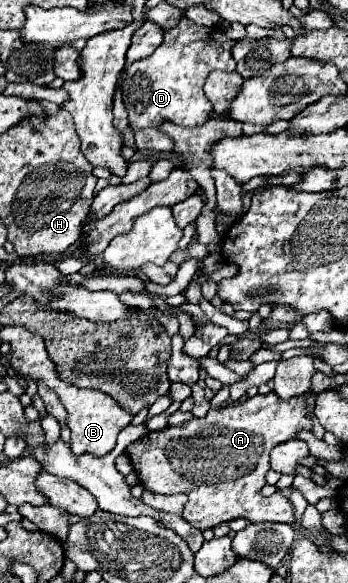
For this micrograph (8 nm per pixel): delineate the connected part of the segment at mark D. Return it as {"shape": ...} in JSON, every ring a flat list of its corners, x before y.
{"shape":[[182,21,164,31,162,45,146,59,134,61,122,71,122,97,128,109,130,127,158,127,162,121,172,121,184,127,196,127,208,121,212,105,202,91,210,71,220,69,232,73,236,61,232,59,232,43,220,45,212,39,212,29]]}

